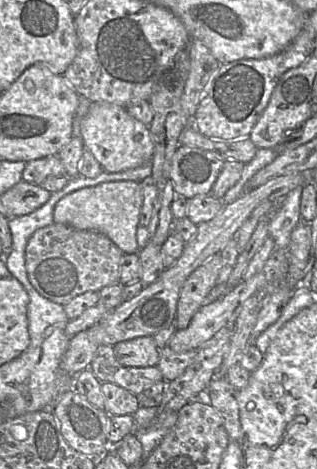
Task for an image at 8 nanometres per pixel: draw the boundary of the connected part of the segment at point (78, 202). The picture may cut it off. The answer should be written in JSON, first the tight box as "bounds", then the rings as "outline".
{"bounds":[53,181,143,253],"outline":[[[111,181],[78,189],[58,201],[53,211],[54,223],[80,230],[92,230],[108,236],[124,253],[139,253],[137,227],[143,205],[141,184],[134,181]]]}

